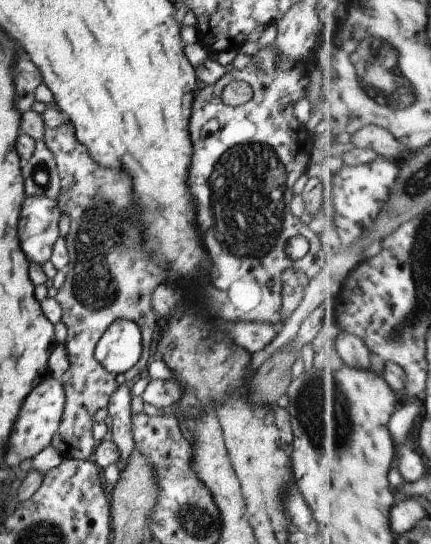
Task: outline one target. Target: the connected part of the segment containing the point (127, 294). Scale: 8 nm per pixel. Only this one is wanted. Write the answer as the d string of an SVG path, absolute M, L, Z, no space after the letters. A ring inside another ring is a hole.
M70 122L52 130L45 128L41 140L52 154L57 167L60 193L54 200L57 202L60 213L69 217L69 230L64 237L68 256L68 263L64 271L64 283L53 297L61 309L59 322L66 330L63 346L67 353L69 368L66 368L66 371L58 380L63 387L65 402L58 429L50 445L63 459L86 461L97 446L91 434L92 417L97 410L107 407L110 396L118 386L135 382L139 374L147 369L146 364L148 364L150 348L152 348L150 346L152 344L152 334L154 334L154 328L156 328L156 320L154 320L154 314L150 310L148 296L156 288L156 284L162 282L164 272L160 268L156 268L154 264L148 264L146 254L140 252L140 234L138 234L138 228L134 224L134 214L132 214L132 208L130 208L130 204L132 204L130 178L124 172L104 170L102 166L95 164L87 154L84 146L76 141ZM117 319L127 319L138 326L141 333L142 351L138 362L127 372L113 374L104 371L104 368L94 360L93 351L96 342L100 339L100 336L103 336L104 330Z

